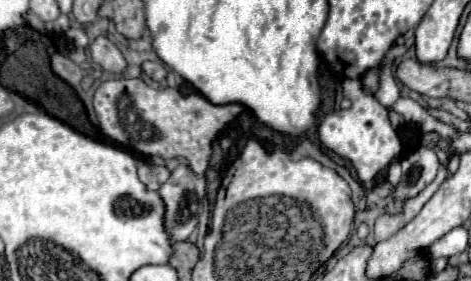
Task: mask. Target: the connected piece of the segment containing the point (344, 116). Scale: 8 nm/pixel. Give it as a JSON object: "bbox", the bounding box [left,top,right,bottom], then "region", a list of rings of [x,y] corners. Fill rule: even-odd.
{"bbox":[317,78,401,186],"region":[[[345,78],[343,94],[351,100],[351,108],[327,114],[317,126],[317,136],[325,148],[333,150],[341,158],[351,160],[359,182],[369,186],[381,170],[385,170],[395,158],[401,156],[401,140],[389,122],[387,108],[383,108],[373,96],[367,96],[361,90],[361,80]]]}

